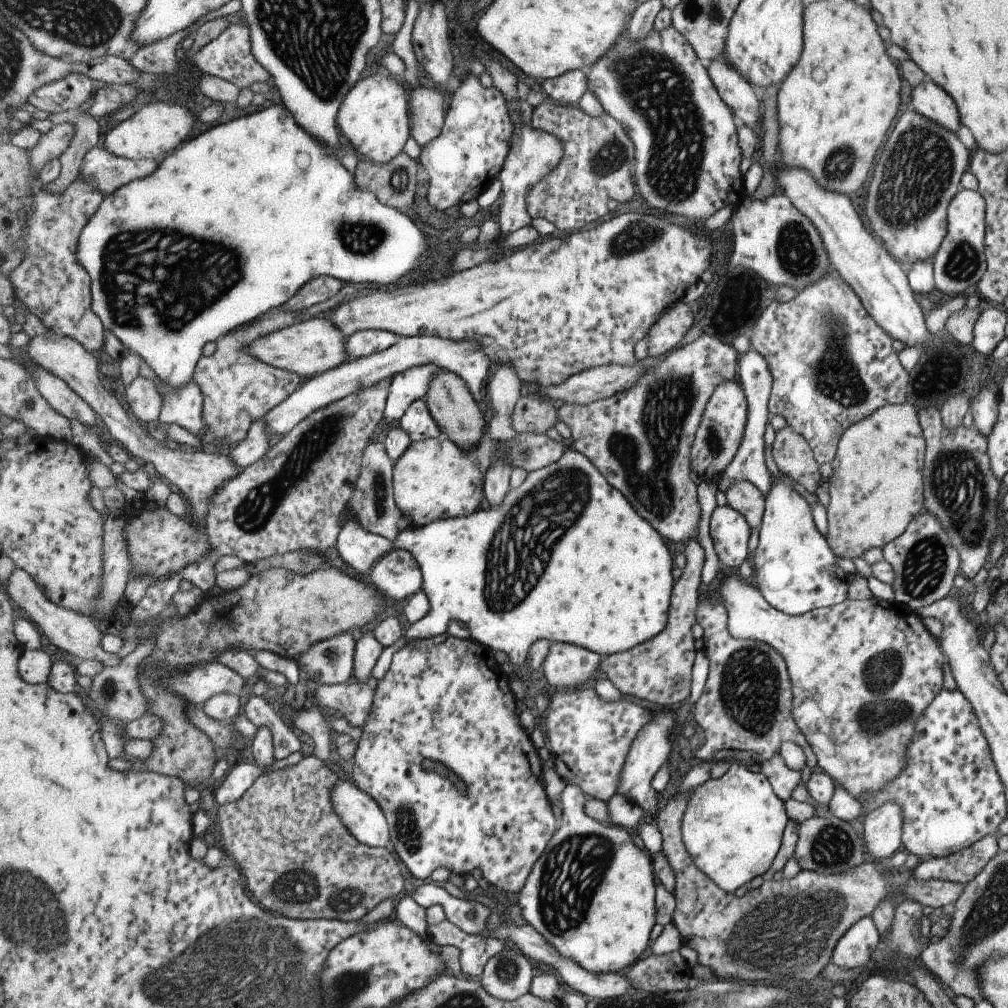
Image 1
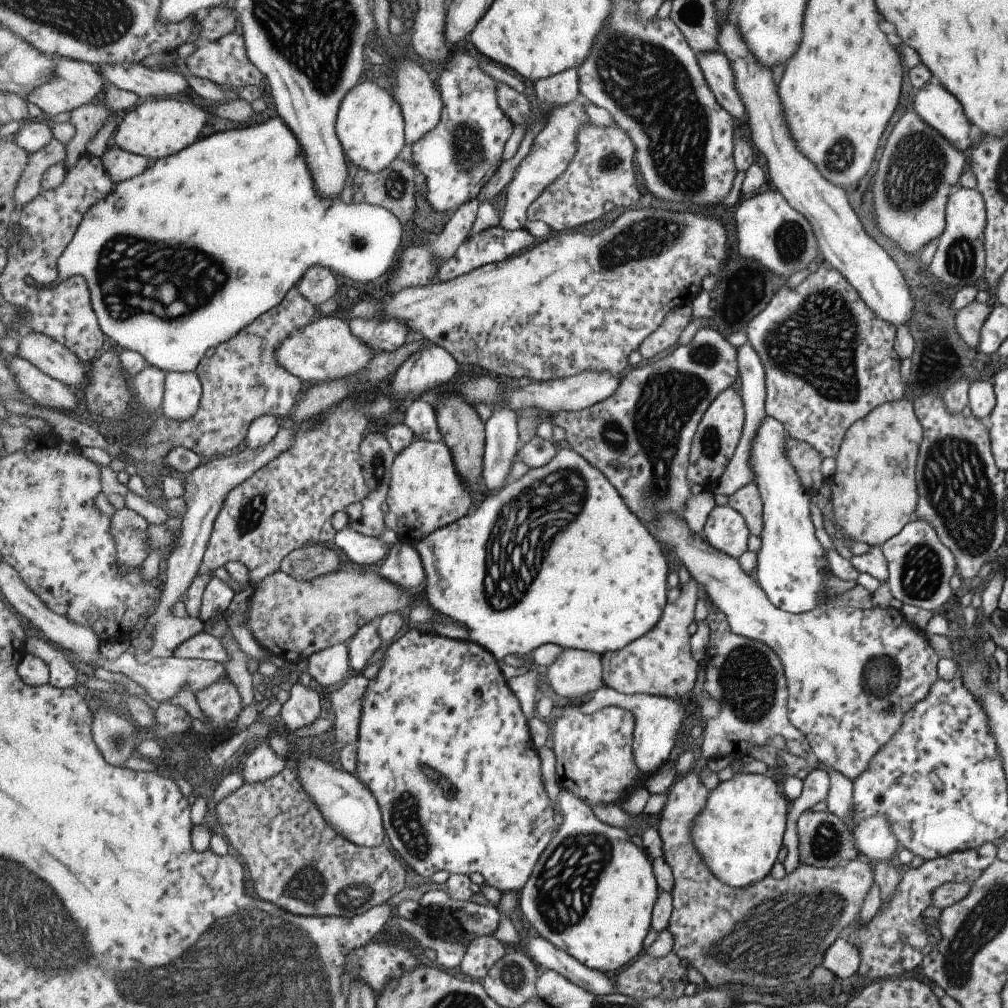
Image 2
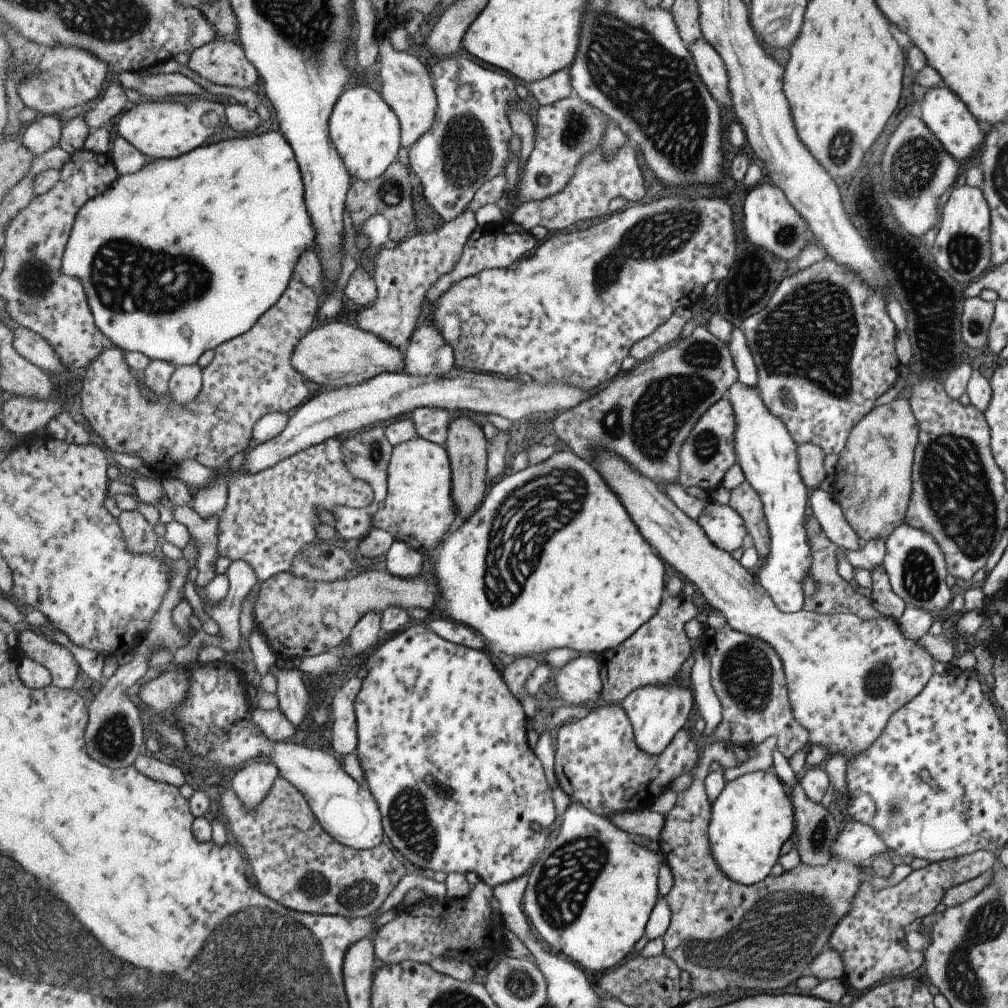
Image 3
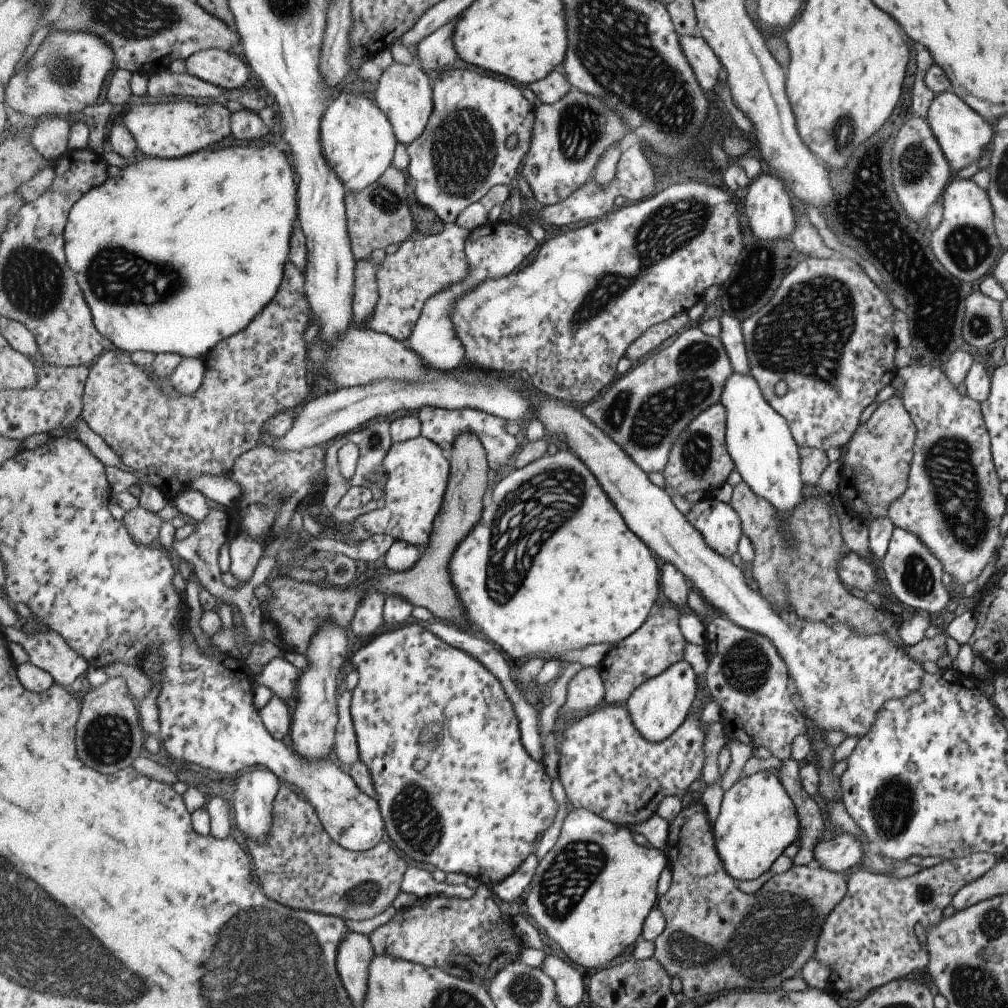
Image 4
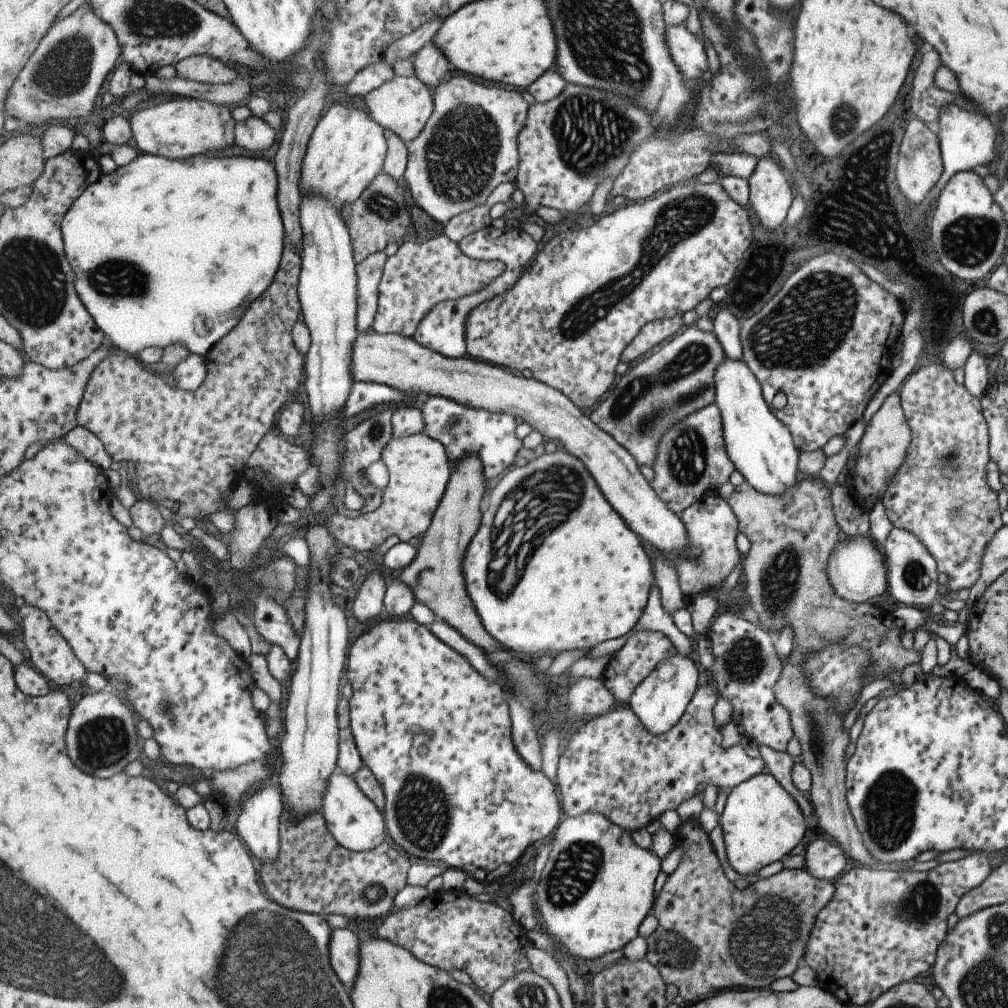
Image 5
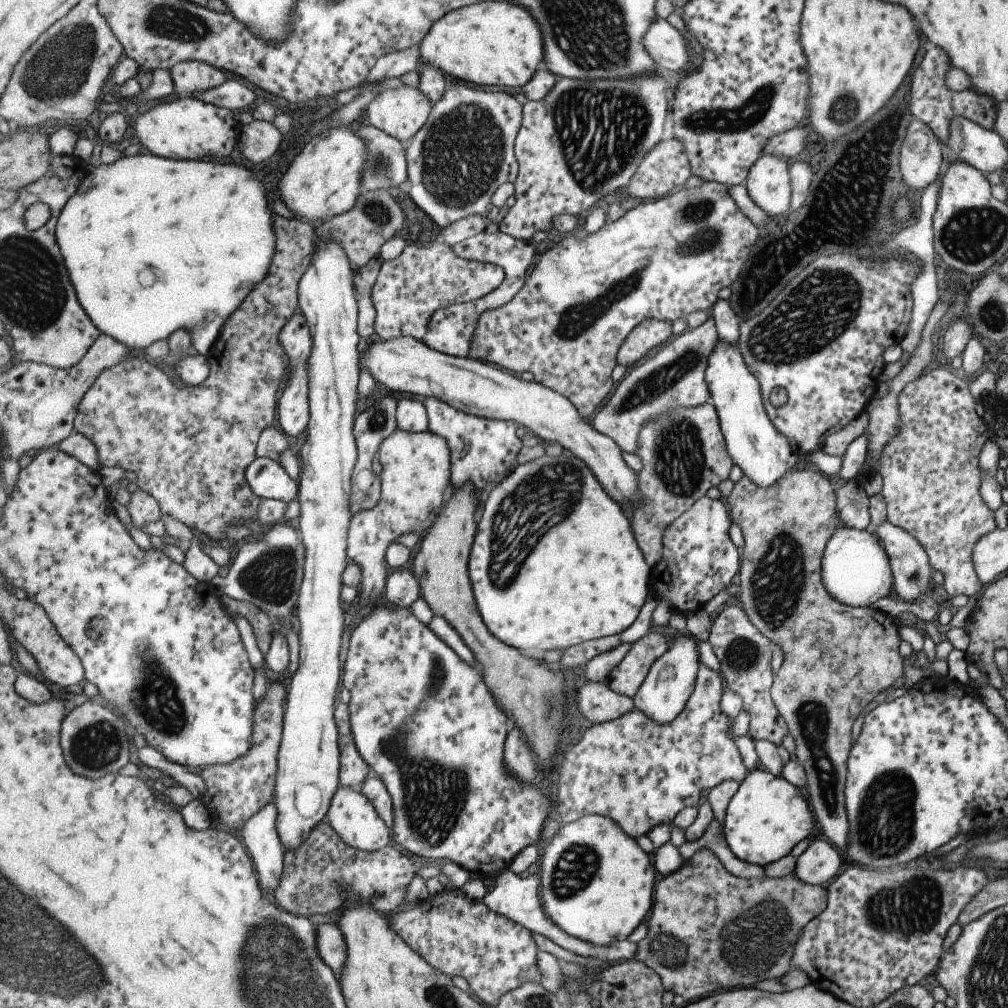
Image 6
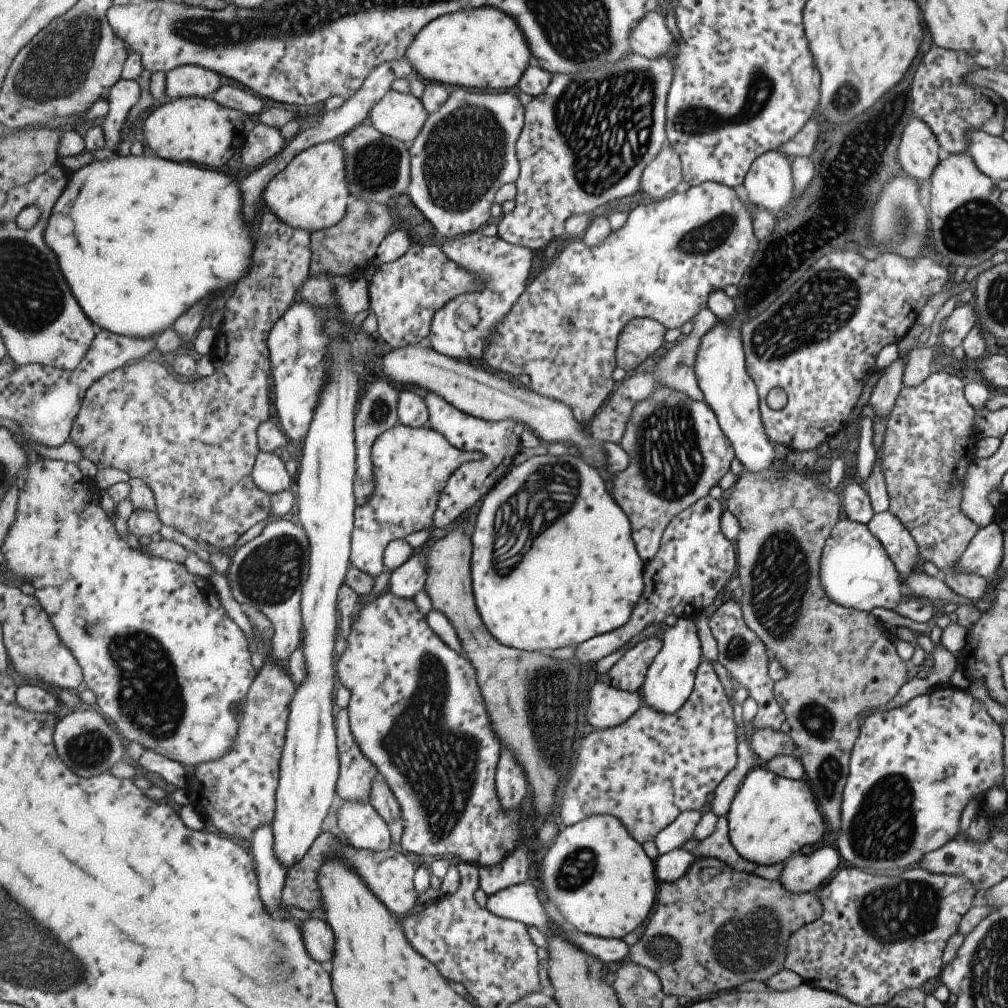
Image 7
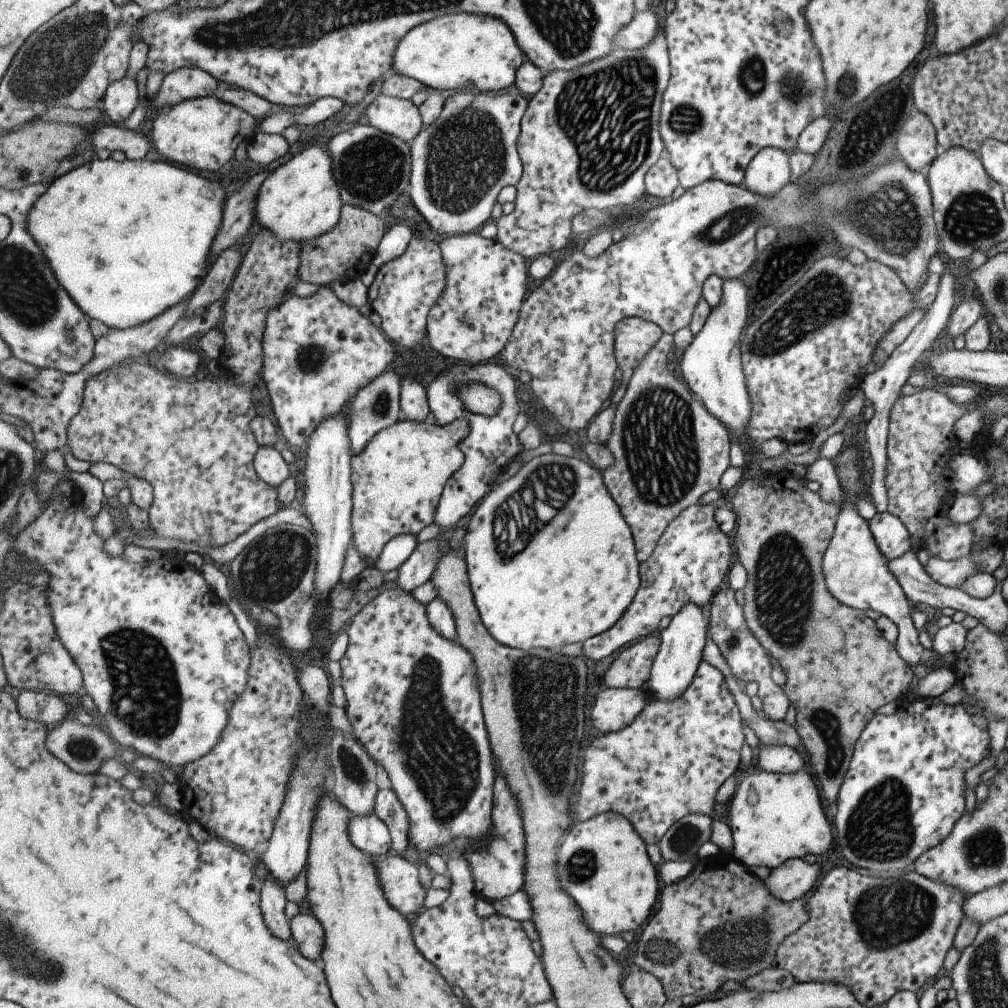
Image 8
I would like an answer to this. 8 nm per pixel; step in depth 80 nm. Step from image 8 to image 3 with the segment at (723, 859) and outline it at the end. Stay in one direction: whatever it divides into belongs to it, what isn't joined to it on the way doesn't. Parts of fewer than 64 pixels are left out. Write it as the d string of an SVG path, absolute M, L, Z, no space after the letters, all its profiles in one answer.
M713 741L713 744L706 744L701 753L701 764L692 776L693 784L678 794L675 808L666 816L660 850L673 869L674 885L666 896L672 919L669 930L662 936L665 943L663 955L672 958L681 970L688 972L692 996L705 997L725 988L745 988L745 992L781 992L781 988L808 974L809 963L825 948L836 920L848 913L852 896L864 875L857 865L830 860L824 865L800 862L779 876L769 874L761 882L747 886L729 880L713 860L709 846L709 796L705 790L705 778L712 761L725 769L738 765L725 743Z

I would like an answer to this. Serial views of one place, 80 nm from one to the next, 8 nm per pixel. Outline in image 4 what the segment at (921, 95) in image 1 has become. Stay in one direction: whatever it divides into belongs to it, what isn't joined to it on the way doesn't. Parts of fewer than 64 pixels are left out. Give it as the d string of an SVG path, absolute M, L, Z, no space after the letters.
M951 92L934 94L925 120L936 138L945 160L949 163L950 172L953 175L972 162L976 163L983 154L983 148L992 139L992 126L982 116L967 108L967 105Z

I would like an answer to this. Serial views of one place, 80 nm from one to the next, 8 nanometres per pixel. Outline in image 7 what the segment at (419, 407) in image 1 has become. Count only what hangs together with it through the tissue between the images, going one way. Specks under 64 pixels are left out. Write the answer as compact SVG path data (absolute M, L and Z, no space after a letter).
M429 392L425 396L430 410L429 425L444 434L452 445L472 456L452 478L441 495L440 504L434 516L434 529L447 530L465 516L467 510L471 510L483 496L491 492L493 486L497 486L513 468L515 454L521 449L519 435L515 434L517 421L508 418L502 421L488 421L474 417L469 413L458 409L454 404L445 400L438 392Z

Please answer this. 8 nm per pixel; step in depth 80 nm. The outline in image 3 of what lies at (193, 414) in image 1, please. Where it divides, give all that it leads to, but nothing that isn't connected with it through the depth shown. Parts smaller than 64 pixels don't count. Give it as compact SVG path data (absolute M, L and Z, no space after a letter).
M198 365L177 366L168 384L169 394L180 406L189 405L203 388L203 370Z

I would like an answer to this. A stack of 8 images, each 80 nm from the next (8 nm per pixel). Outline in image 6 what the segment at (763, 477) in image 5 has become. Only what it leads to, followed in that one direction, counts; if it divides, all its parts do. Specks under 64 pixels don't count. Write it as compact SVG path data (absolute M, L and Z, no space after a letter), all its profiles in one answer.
M718 338L716 347L709 353L706 380L710 403L719 414L720 431L724 435L733 464L756 485L772 485L785 471L791 469L797 460L786 438L773 428L767 418L758 382L749 374L738 343L729 344Z

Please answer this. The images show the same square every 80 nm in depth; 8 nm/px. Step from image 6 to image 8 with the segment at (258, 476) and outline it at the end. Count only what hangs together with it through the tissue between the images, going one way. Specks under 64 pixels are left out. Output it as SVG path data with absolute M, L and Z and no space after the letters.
M260 446L254 463L259 476L277 488L290 473L290 464L285 462L280 446Z

